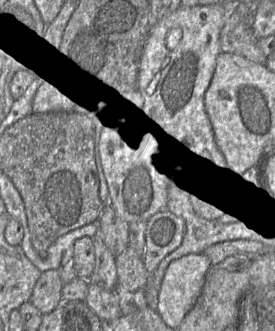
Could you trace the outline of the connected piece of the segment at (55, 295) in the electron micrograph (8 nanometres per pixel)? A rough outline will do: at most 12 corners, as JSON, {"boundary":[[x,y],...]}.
{"boundary":[[58,270],[43,272],[30,302],[46,315],[61,305]]}

